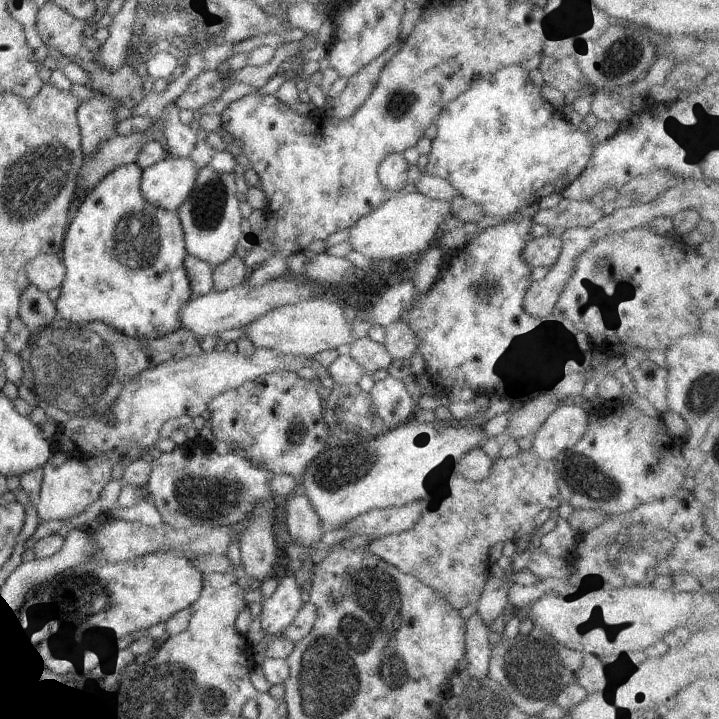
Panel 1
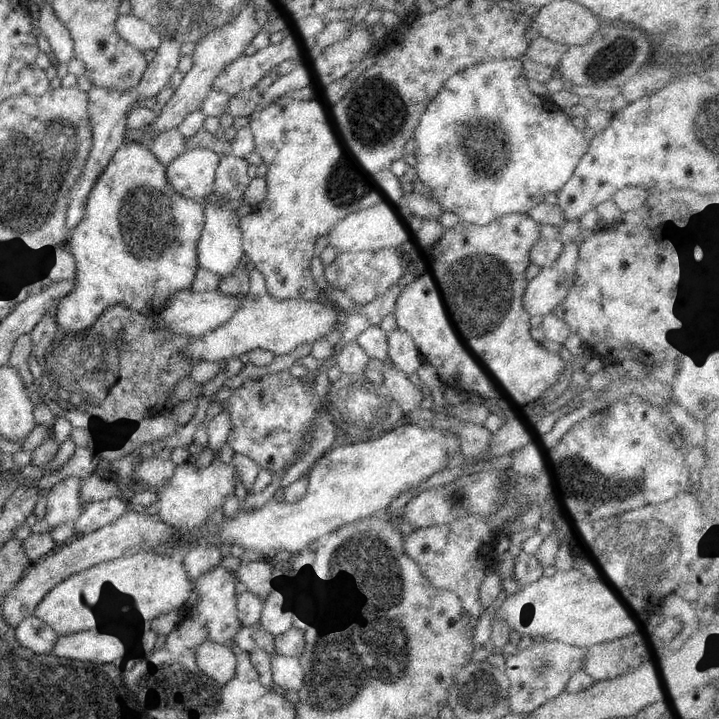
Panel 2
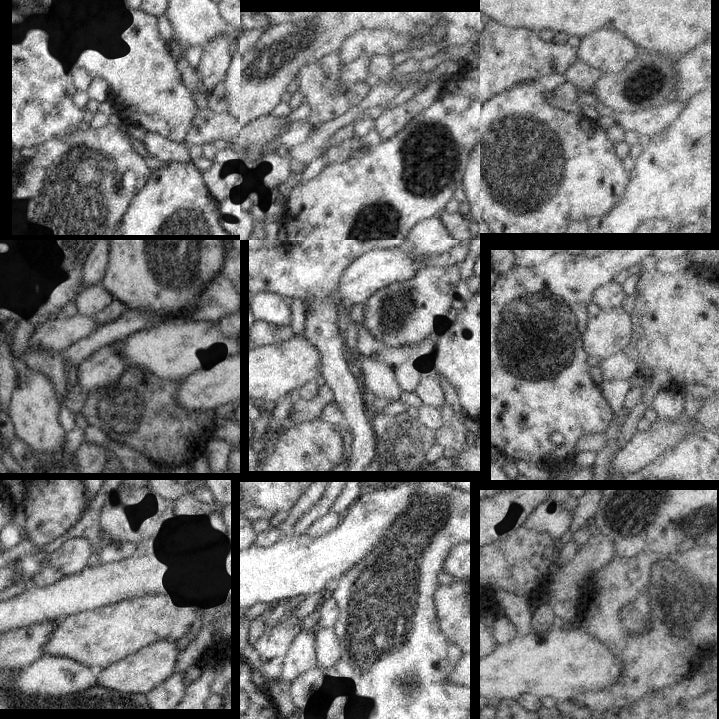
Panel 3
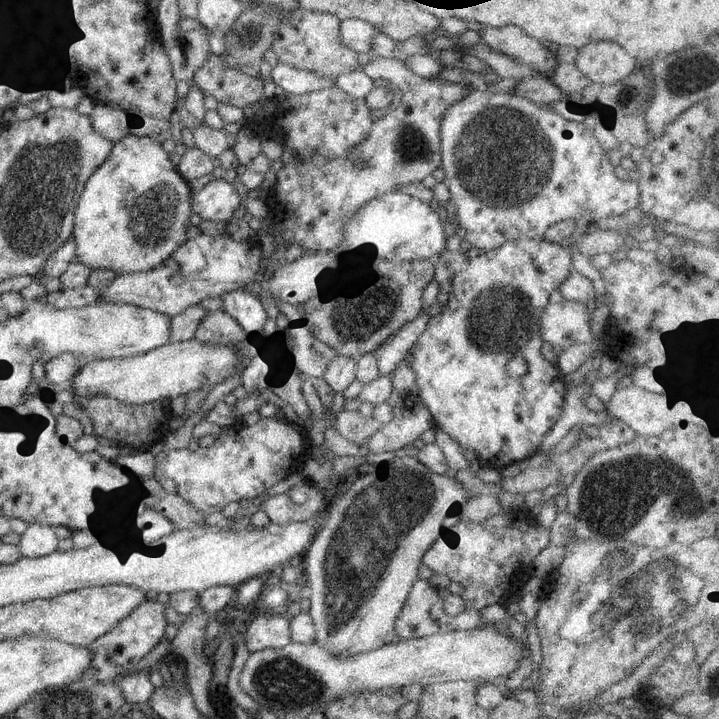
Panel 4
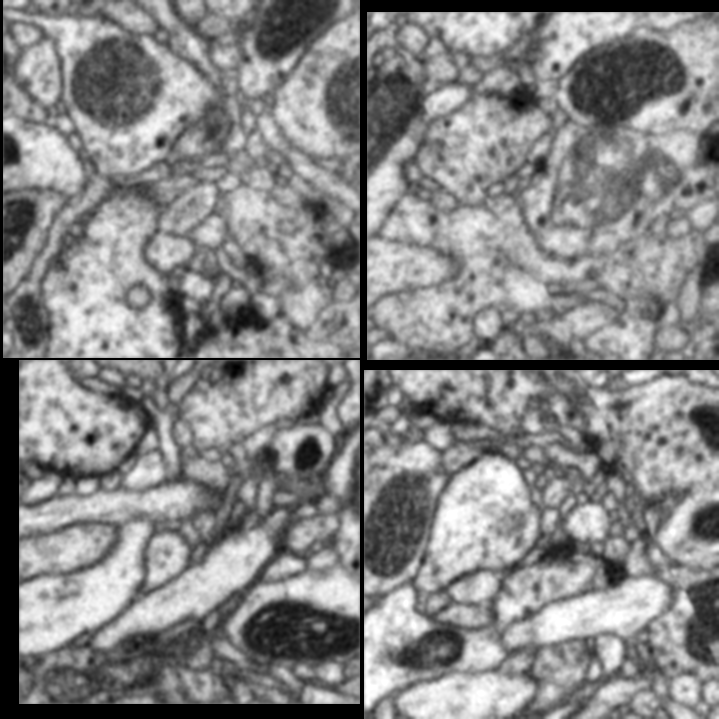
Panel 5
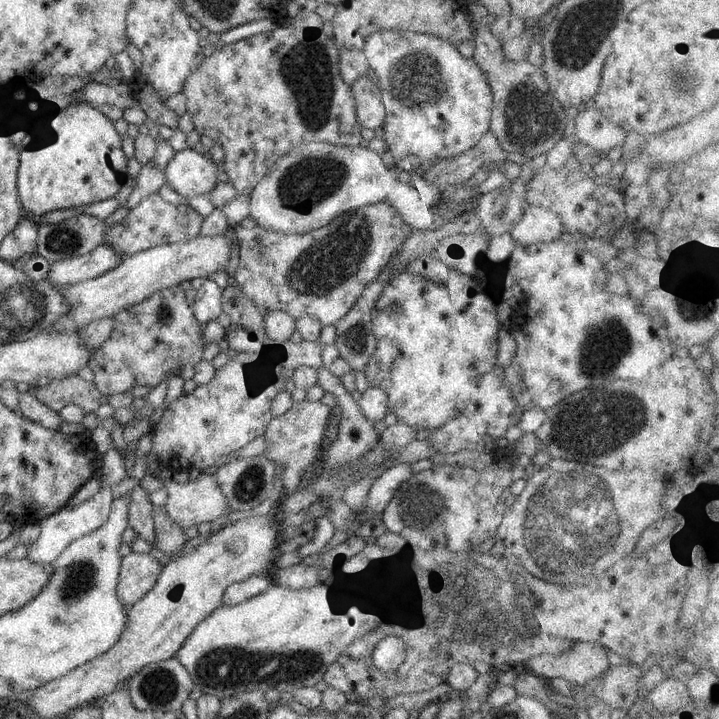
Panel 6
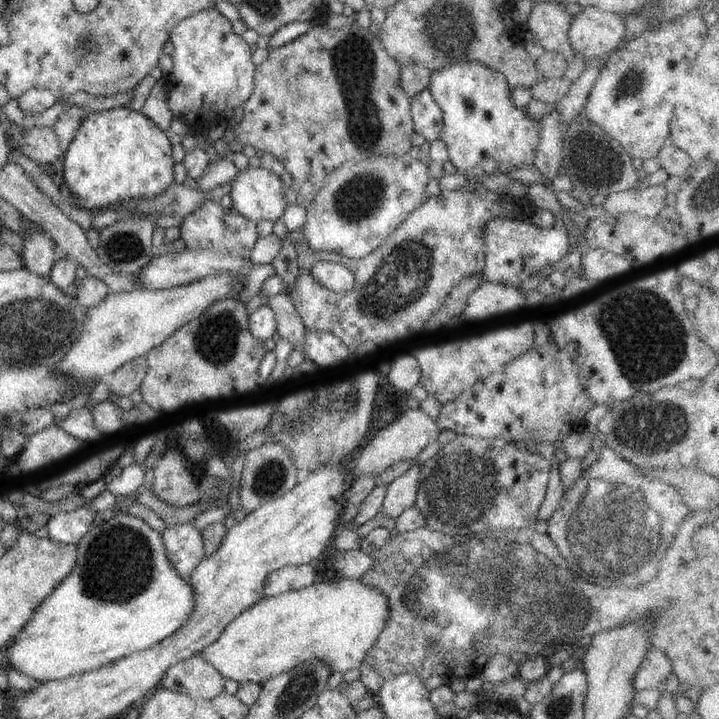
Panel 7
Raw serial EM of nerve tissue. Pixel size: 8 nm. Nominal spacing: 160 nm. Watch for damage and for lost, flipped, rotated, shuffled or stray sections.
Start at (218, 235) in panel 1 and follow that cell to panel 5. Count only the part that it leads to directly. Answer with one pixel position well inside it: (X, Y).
(611, 651)

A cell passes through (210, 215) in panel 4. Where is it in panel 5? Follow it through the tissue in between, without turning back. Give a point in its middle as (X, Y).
(589, 522)

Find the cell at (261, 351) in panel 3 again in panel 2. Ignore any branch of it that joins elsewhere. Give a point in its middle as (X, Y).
(279, 327)

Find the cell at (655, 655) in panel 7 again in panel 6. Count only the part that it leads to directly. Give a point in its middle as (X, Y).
(586, 661)

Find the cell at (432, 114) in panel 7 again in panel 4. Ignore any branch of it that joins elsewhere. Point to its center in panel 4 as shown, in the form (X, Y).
(312, 199)

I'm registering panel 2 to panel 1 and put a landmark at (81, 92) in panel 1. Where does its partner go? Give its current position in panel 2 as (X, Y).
(88, 88)

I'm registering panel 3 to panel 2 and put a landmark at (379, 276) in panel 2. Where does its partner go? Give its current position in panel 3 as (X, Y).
(415, 313)

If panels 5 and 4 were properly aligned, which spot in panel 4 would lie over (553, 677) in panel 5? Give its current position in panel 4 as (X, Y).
(200, 352)

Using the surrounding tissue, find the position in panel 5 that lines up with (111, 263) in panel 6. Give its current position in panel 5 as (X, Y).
(518, 609)

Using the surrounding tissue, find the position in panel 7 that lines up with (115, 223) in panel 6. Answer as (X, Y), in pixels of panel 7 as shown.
(166, 240)

